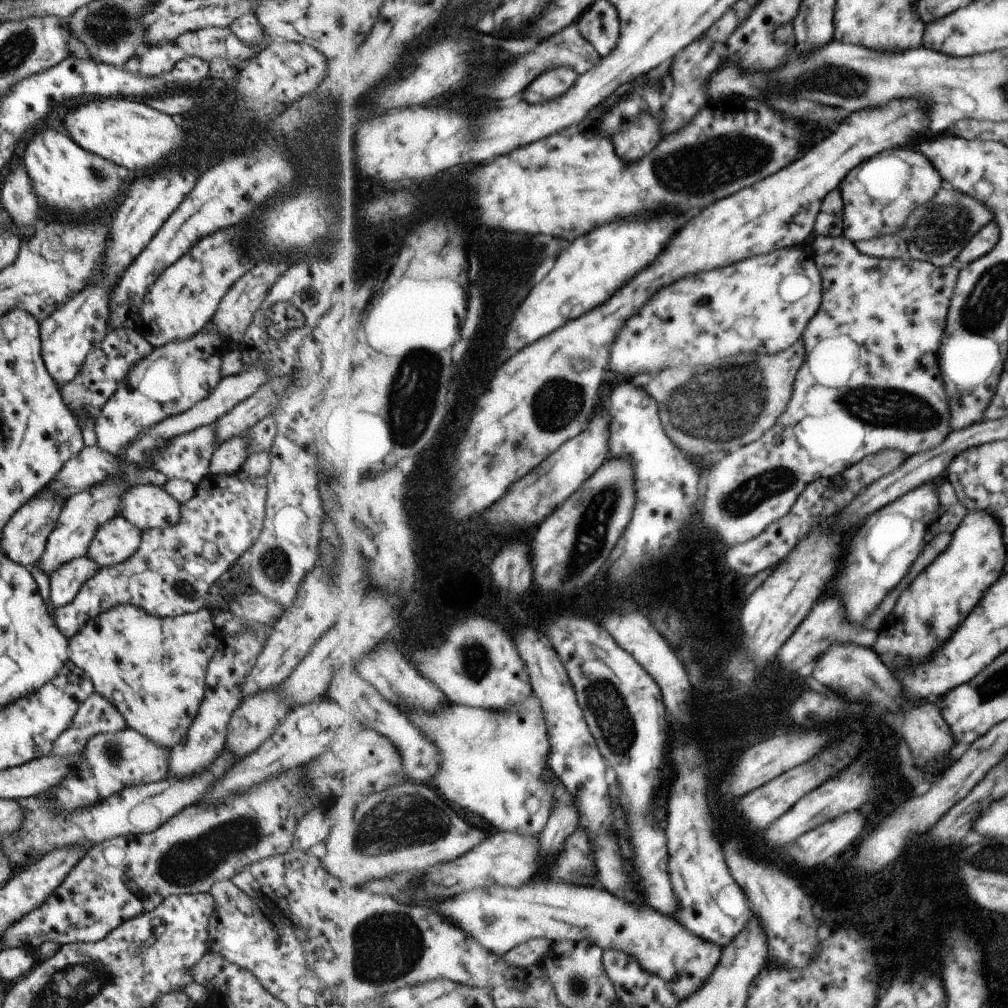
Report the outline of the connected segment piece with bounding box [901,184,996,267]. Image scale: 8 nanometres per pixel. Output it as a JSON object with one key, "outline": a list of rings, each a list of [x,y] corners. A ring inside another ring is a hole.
{"outline":[[[945,184],[931,201],[911,213],[901,236],[907,241],[910,258],[946,267],[957,260],[967,243],[982,228],[995,220],[995,213],[986,202]]]}

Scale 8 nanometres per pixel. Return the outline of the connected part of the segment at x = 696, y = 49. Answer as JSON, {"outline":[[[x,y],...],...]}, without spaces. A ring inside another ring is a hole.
{"outline":[[[699,40],[699,42],[693,42],[687,50],[683,50],[685,56],[679,54],[679,58],[675,60],[675,66],[673,66],[673,76],[675,76],[673,92],[671,92],[671,98],[669,98],[669,102],[665,106],[665,112],[667,112],[665,132],[679,130],[685,122],[691,120],[691,116],[695,116],[707,104],[707,84],[709,84],[709,78],[721,66],[719,62],[717,64],[711,64],[711,56],[713,54],[719,54],[719,52],[723,52],[723,46],[721,44]]]}

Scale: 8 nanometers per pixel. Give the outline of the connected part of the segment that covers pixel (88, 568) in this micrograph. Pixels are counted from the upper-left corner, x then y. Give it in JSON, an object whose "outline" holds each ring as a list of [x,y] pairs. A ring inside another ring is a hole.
{"outline":[[[87,555],[61,563],[49,575],[48,600],[51,606],[65,606],[78,593],[81,585],[101,567]]]}

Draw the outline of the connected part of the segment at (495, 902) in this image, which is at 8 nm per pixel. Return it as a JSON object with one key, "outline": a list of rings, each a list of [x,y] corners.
{"outline":[[[553,882],[523,888],[493,886],[491,890],[463,892],[451,900],[444,900],[435,910],[459,923],[488,951],[502,957],[533,938],[551,938],[559,942],[589,938],[605,950],[623,950],[641,962],[645,970],[665,978],[679,1000],[687,1000],[701,990],[723,954],[721,946],[691,934],[675,918],[657,912],[653,906],[639,906],[599,888]]]}

